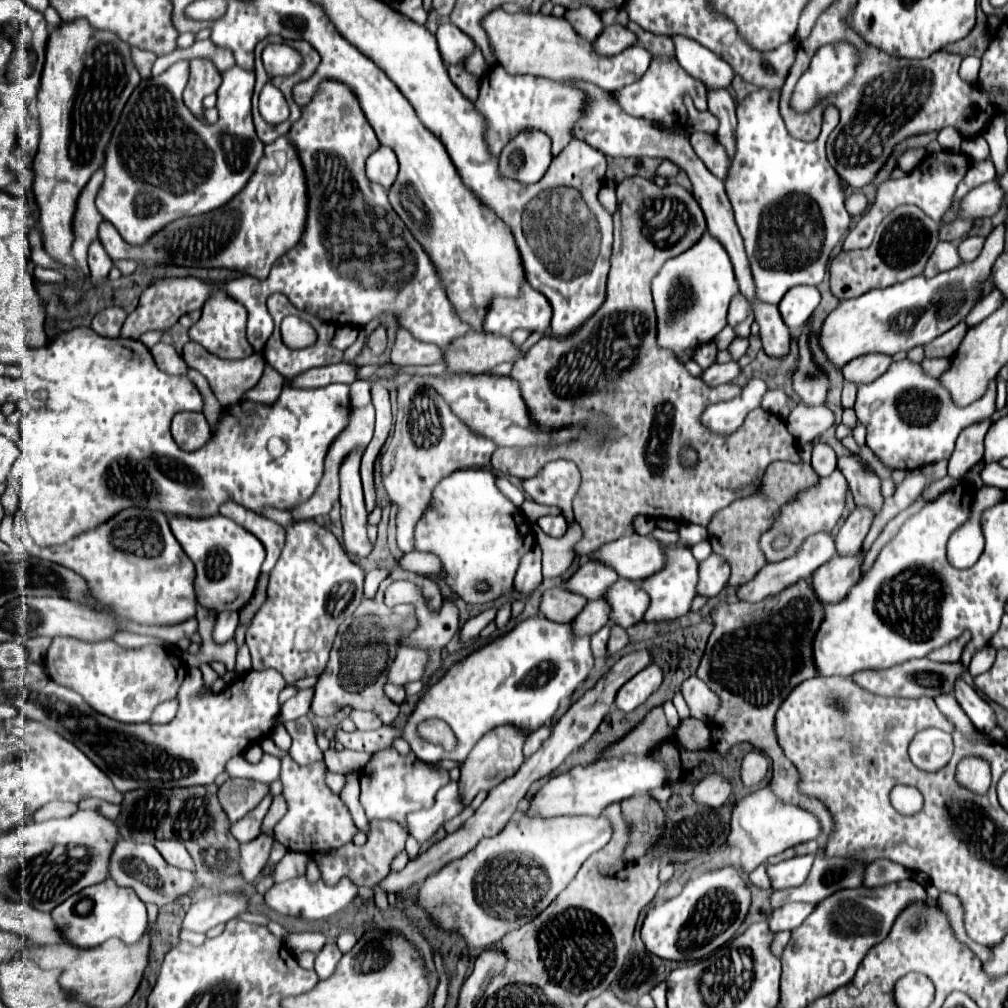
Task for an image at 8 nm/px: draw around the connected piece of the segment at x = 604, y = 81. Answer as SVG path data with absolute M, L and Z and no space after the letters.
M494 10L484 18L484 30L488 32L498 64L502 64L508 74L532 74L560 84L590 82L604 92L616 92L640 80L652 62L652 54L642 46L630 46L616 56L596 54L592 42L582 38L562 16L508 14L504 10Z

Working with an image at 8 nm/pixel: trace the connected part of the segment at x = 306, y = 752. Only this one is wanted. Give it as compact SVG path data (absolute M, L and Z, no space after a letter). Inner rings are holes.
M302 716L294 722L288 722L286 730L292 736L290 756L296 764L312 764L316 760L322 760L322 752L316 744L314 726L312 726L308 716Z

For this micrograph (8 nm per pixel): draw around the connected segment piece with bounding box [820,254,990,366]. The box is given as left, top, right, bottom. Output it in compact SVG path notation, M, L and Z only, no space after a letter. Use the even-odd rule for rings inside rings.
M980 254L978 260L942 272L934 278L916 276L908 278L908 282L898 282L896 286L872 290L852 300L842 300L824 322L820 344L836 366L844 366L846 362L870 352L896 354L928 344L966 318L972 308L972 290L986 278L982 272L986 268L990 266L986 266L984 254Z

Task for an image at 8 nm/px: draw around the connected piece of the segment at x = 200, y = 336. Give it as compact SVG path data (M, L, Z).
M216 290L206 300L202 308L202 318L190 328L190 340L204 346L210 354L218 354L218 358L238 360L238 358L250 356L250 346L246 352L244 328L246 328L246 308L240 302L236 302L234 298L226 296L224 290Z

